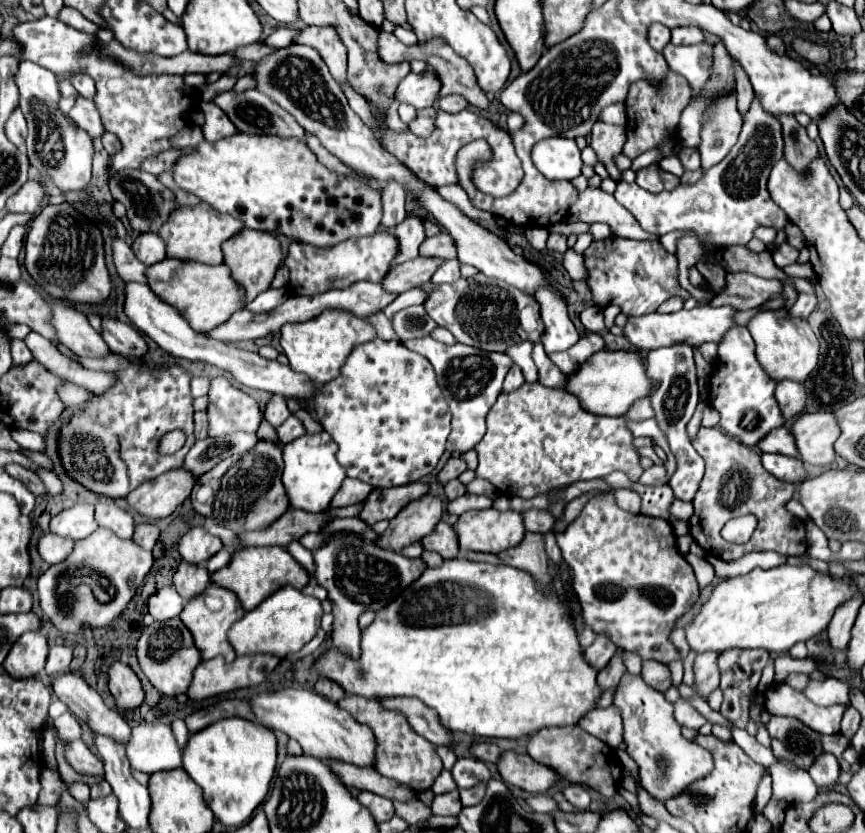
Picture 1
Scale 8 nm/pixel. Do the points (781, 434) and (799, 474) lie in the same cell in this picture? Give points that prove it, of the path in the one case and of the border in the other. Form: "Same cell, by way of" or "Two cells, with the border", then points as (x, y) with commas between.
Two cells, with the border (760, 452), (789, 455), (790, 457), (802, 460)

